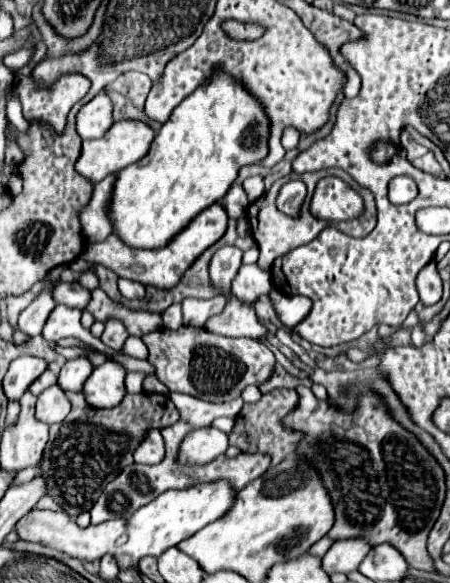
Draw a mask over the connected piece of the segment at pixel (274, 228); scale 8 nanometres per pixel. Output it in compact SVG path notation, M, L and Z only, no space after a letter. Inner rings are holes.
M322 169L302 177L302 181L307 188L307 195L297 218L289 217L287 214L279 212L279 208L277 208L277 204L275 204L281 186L290 179L299 178L299 175L295 173L291 173L287 177L277 180L267 194L263 194L255 204L251 204L251 206L247 208L247 218L249 218L249 224L251 224L251 234L253 234L253 238L255 238L257 246L259 246L260 254L257 263L264 271L270 270L276 258L285 256L285 252L291 252L291 250L297 248L297 246L303 246L303 244L311 242L311 240L319 234L319 230L325 228L325 222L321 222L321 220L313 217L309 212L309 204L317 182L326 176L324 169ZM251 208L257 208L257 210L251 210ZM255 216L257 216L257 222L251 222L251 220L255 220Z

